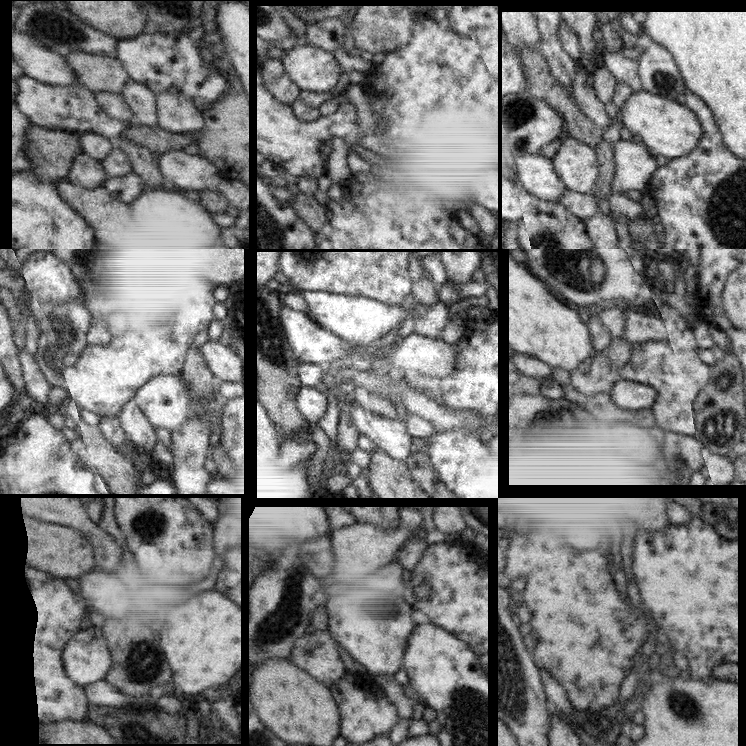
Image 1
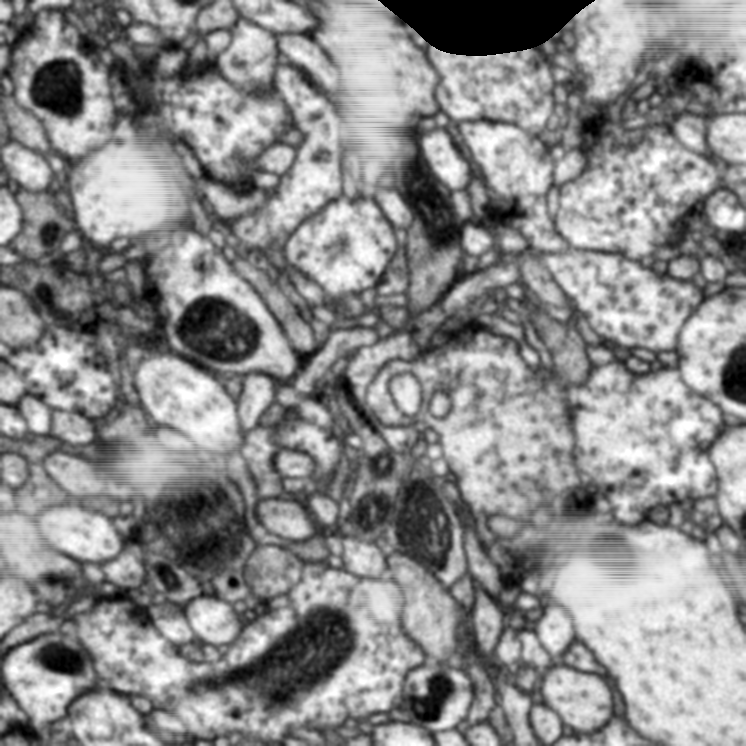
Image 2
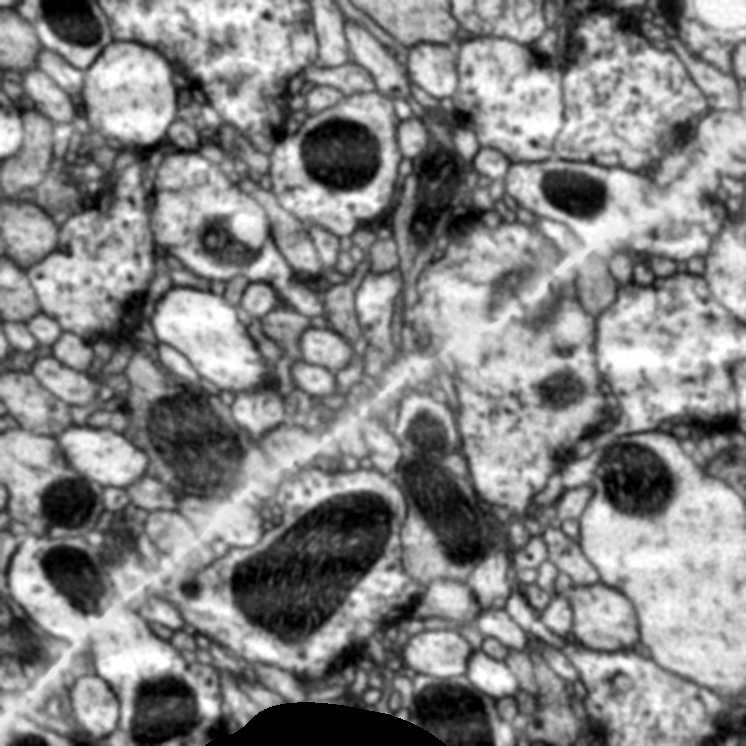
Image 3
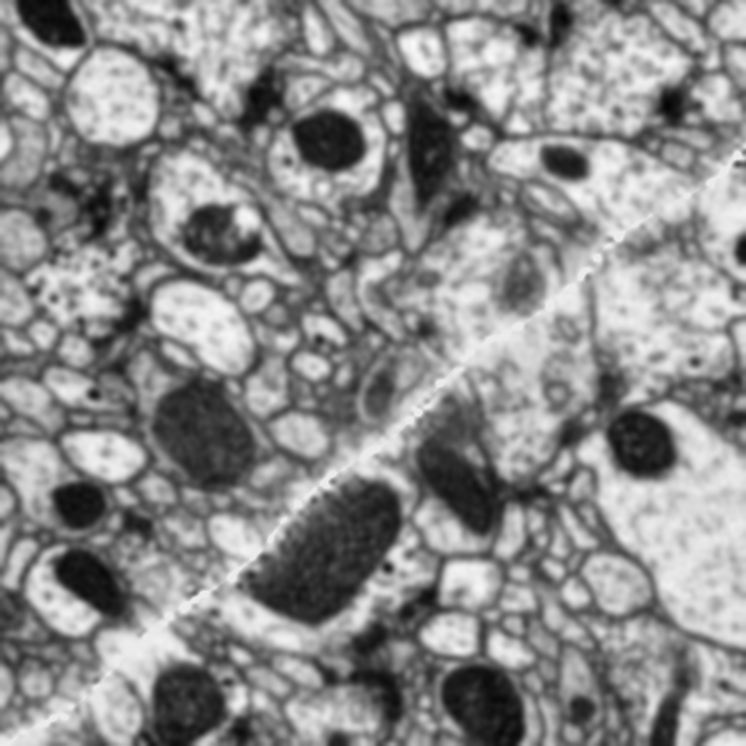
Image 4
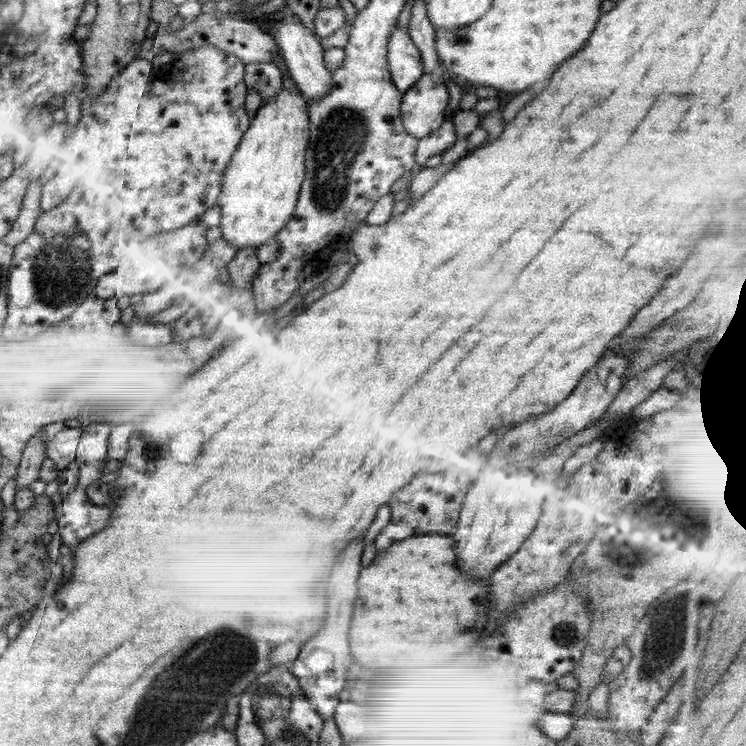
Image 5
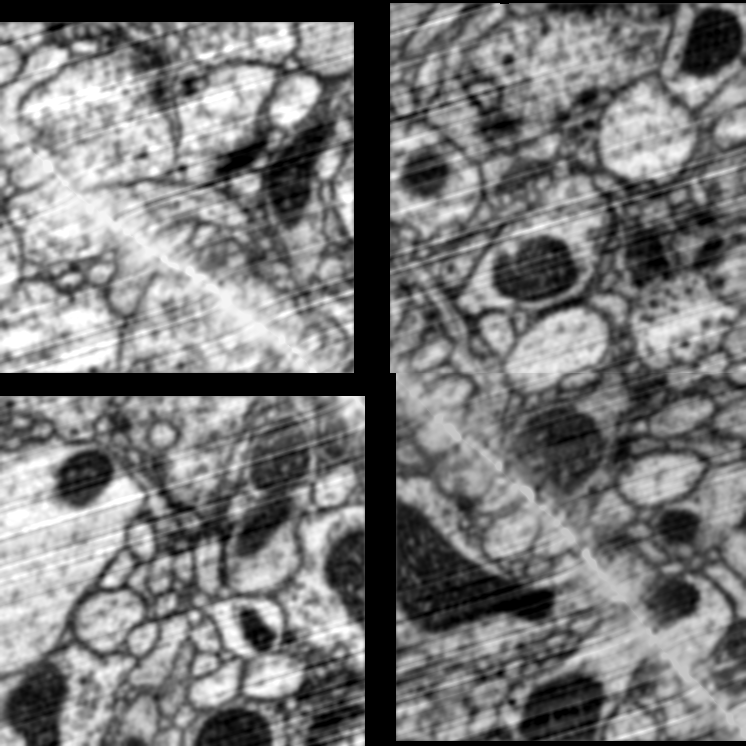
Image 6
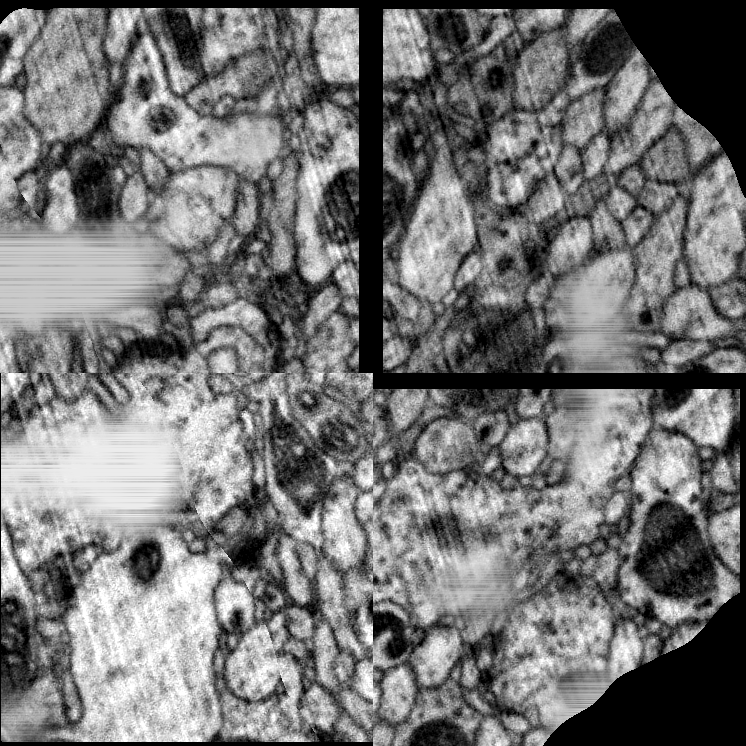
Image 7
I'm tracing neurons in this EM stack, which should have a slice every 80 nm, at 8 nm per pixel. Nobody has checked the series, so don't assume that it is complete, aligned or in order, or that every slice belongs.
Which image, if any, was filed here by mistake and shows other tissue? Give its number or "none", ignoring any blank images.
5

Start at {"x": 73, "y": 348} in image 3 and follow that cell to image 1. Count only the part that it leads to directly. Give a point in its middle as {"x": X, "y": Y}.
{"x": 177, "y": 114}

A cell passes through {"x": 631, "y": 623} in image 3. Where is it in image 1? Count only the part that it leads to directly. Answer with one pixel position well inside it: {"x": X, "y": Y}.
{"x": 667, "y": 128}

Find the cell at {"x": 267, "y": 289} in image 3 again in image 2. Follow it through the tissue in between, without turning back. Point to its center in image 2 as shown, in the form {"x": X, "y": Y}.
{"x": 257, "y": 391}

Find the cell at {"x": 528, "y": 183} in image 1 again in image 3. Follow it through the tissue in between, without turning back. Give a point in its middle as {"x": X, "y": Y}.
{"x": 492, "y": 677}

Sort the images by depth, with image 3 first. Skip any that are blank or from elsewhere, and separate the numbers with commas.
3, 4, 6, 2, 7, 1

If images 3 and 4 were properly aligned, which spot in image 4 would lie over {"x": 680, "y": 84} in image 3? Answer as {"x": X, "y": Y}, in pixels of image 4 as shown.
{"x": 666, "y": 48}

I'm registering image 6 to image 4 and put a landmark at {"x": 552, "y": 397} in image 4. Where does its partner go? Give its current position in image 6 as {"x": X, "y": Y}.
{"x": 168, "y": 438}

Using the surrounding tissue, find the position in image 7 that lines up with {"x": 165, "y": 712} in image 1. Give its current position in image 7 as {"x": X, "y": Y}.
{"x": 460, "y": 77}

